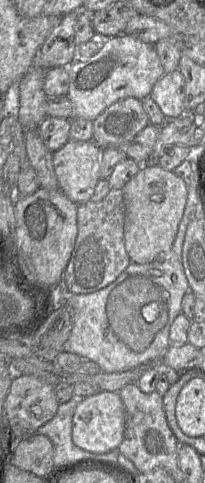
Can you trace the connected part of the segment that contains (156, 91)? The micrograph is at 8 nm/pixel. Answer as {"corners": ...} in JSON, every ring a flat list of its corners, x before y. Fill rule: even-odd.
{"corners":[[177,69,164,74,153,86,150,97,167,119,176,119,184,114,185,81]]}

